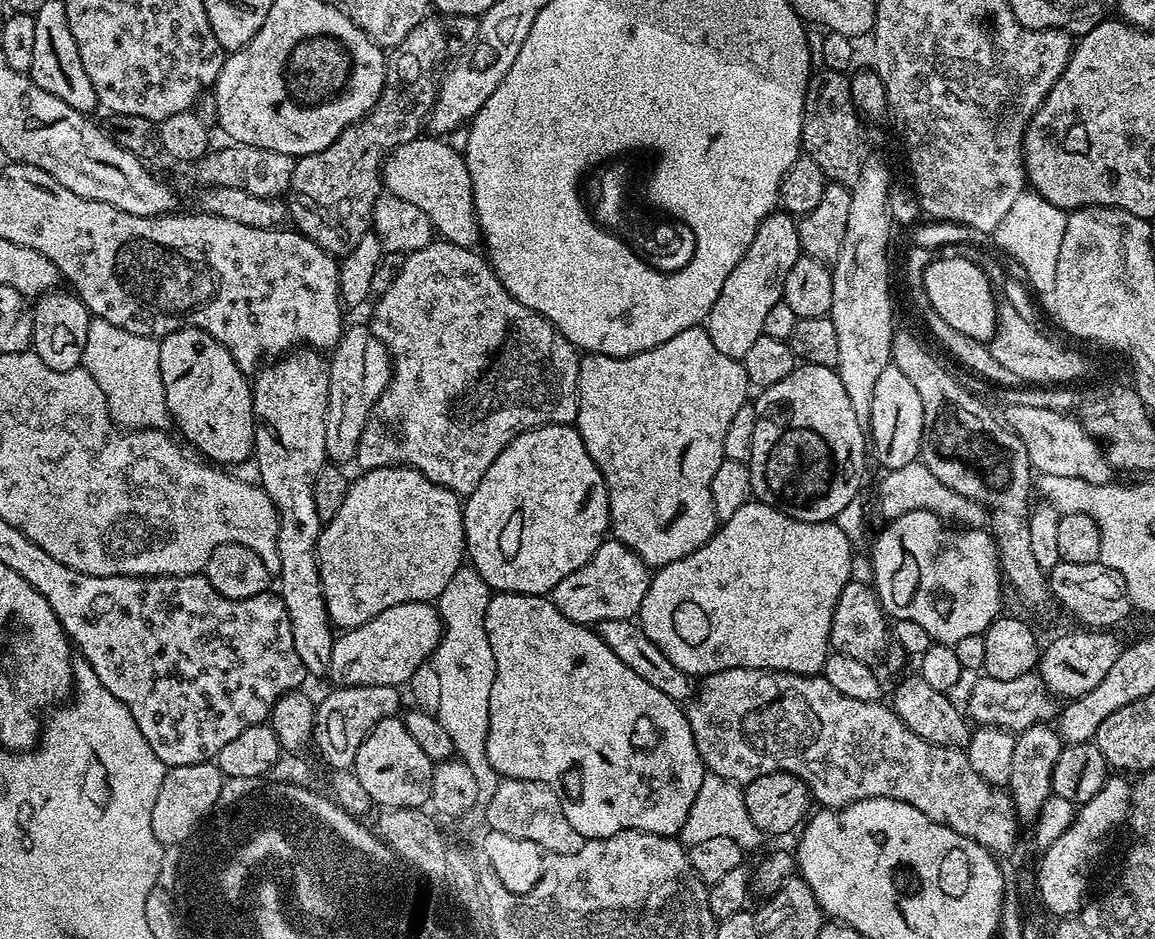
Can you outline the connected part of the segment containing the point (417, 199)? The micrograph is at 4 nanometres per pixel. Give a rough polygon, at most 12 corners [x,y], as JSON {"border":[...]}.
{"border":[[443,139],[384,157],[383,187],[443,239],[482,233],[463,155]]}

